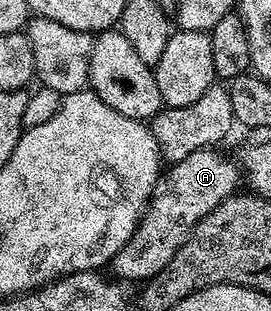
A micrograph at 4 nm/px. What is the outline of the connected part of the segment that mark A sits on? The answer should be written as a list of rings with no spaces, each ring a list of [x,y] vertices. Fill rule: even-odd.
[[[214,147],[192,151],[188,159],[173,162],[159,176],[154,191],[150,194],[150,201],[146,204],[146,212],[138,220],[132,239],[124,243],[122,250],[109,263],[109,272],[119,282],[145,283],[155,277],[172,259],[172,255],[176,255],[176,251],[198,226],[200,219],[220,207],[222,201],[235,196],[237,189],[234,188],[238,181],[240,185],[239,162],[229,161],[224,154],[218,152],[222,151]]]

